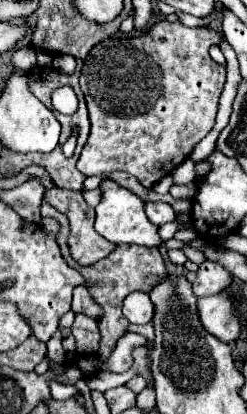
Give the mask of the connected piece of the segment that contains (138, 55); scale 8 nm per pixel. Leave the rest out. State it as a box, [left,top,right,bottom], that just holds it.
[76,21,226,189]

